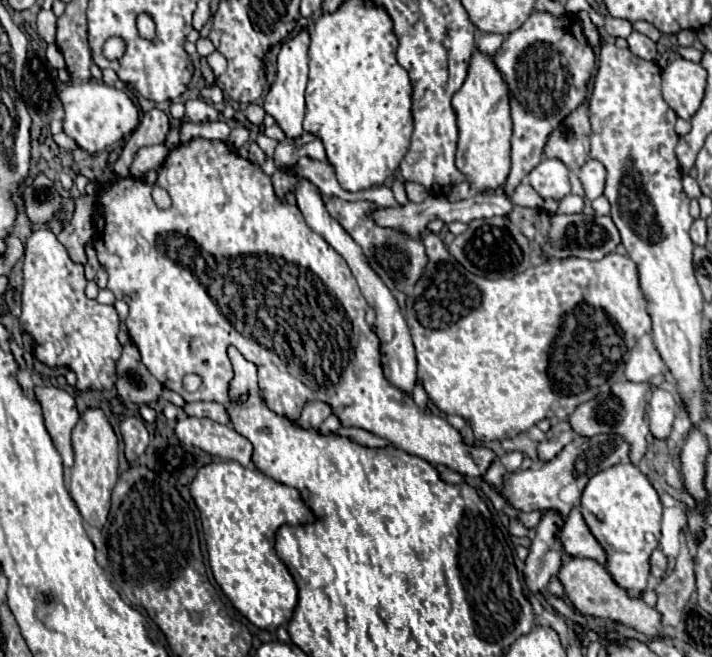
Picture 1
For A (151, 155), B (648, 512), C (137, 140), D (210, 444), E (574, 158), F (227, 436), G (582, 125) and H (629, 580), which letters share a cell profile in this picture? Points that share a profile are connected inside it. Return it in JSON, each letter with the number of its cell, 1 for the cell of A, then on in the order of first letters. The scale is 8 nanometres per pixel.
{"A":1,"B":2,"C":3,"D":4,"E":5,"F":4,"G":5,"H":2}

